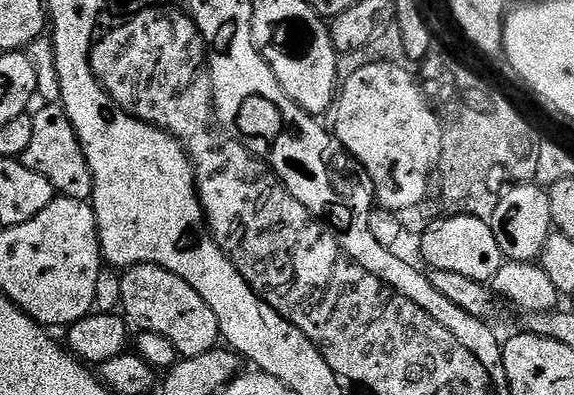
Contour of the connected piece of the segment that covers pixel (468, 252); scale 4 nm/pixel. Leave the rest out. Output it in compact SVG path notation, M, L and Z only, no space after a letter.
M455 216L434 223L422 233L419 252L428 264L428 269L463 274L466 278L480 282L491 282L505 263L501 246L493 238L490 223L476 216Z

